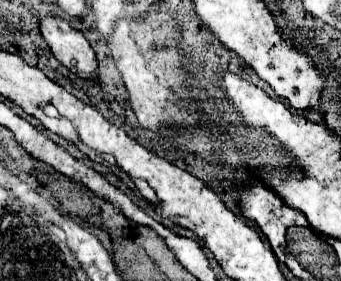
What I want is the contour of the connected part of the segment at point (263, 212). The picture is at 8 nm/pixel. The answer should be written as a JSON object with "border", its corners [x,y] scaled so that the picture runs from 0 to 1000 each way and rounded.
{"border":[[[733,648],[692,676],[692,698],[704,698],[704,747],[716,776],[745,783],[762,804],[815,918],[839,897],[839,819],[850,804],[903,804],[903,783],[880,747],[850,740],[815,690],[762,648]]]}

